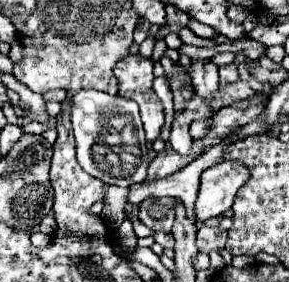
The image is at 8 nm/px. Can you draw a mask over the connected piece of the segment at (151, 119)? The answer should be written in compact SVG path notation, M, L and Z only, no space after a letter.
M141 55L121 59L113 73L119 81L119 93L137 101L149 141L155 141L163 127L163 105L153 90L153 61Z

